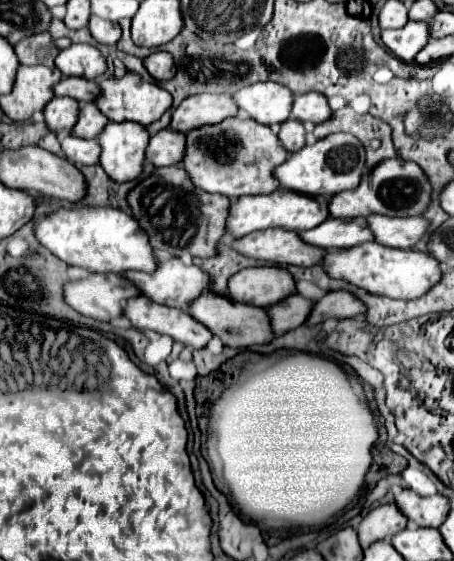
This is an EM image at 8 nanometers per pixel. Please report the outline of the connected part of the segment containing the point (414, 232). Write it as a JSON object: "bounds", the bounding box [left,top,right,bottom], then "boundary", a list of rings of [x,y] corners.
{"bounds":[368,217,430,249],"boundary":[[[368,217],[370,229],[378,243],[398,249],[412,249],[422,237],[430,233],[430,221],[424,217]]]}

